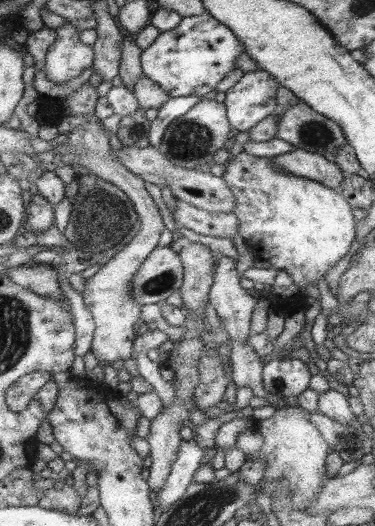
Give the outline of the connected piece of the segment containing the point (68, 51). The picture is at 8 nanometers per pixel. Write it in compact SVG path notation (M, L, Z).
M65 24L55 30L55 44L47 50L45 74L47 82L65 82L77 78L87 66L93 64L93 48L85 46L77 38L77 30L71 24Z

